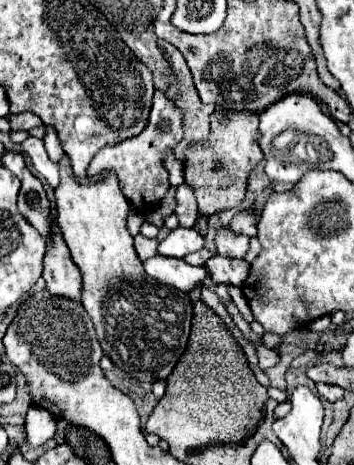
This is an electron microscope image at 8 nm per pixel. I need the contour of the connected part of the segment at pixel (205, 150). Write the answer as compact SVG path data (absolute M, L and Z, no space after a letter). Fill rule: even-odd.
M217 108L211 114L209 138L205 144L191 143L185 152L185 182L195 190L195 198L199 204L199 212L203 216L213 216L227 208L237 208L245 198L247 180L251 170L263 160L263 152L259 148L259 132L257 132L257 114L253 112L227 112ZM216 161L225 162L222 169L215 169Z

